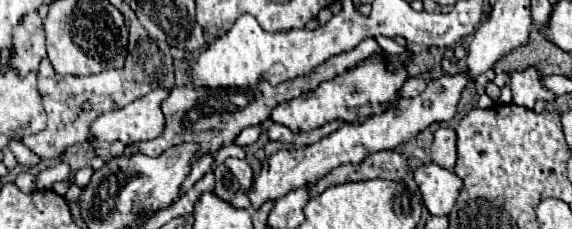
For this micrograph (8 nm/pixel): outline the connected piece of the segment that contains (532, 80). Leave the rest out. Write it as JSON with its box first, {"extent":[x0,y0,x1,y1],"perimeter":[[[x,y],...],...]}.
{"extent":[509,67,555,109],"perimeter":[[[527,67],[525,71],[513,71],[509,79],[513,93],[513,103],[533,109],[535,101],[555,101],[555,93],[545,89],[541,83],[541,73],[537,67]]]}

